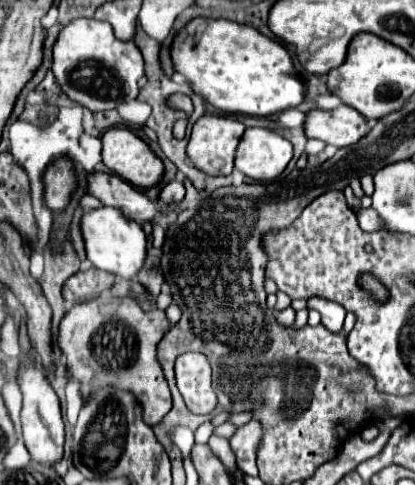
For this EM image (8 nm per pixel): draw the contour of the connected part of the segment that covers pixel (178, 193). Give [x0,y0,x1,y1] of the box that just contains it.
[160,181,184,203]

